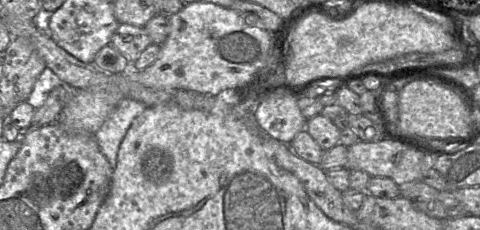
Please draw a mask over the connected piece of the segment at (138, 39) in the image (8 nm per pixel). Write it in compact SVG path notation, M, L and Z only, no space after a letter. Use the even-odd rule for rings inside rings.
M120 24L108 45L117 49L130 62L134 62L140 53L152 43L143 26Z

